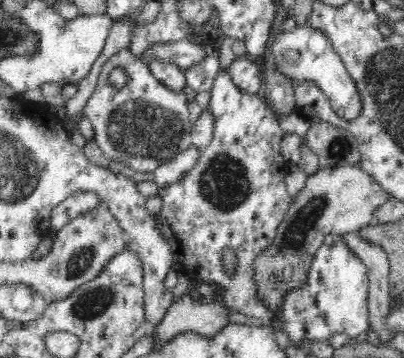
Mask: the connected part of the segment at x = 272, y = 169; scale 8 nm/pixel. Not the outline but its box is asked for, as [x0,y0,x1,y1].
[152,66,293,323]

